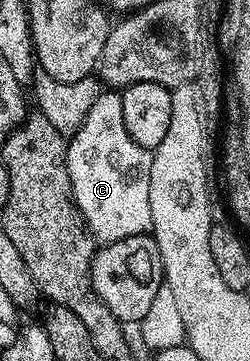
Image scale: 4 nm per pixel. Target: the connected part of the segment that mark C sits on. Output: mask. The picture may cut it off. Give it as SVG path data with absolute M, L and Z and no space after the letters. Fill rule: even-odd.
M101 91L86 119L68 141L68 170L72 199L84 217L89 233L97 242L109 245L118 239L145 236L152 228L150 211L150 163L152 154L127 133L122 115L122 97L116 91Z

